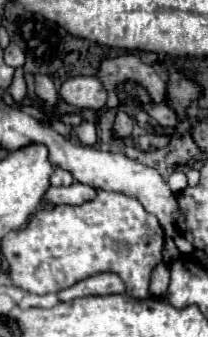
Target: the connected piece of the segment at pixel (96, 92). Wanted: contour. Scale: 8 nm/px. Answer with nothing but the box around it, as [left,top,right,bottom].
[60,77,106,109]

